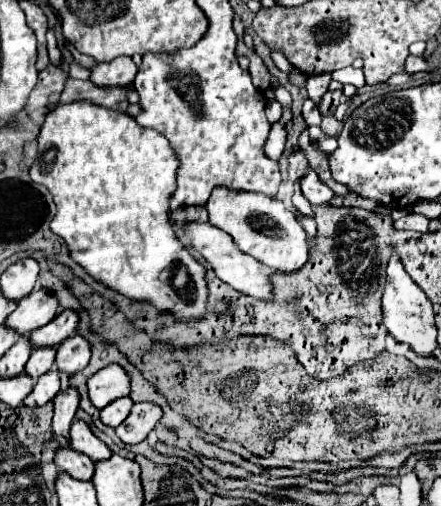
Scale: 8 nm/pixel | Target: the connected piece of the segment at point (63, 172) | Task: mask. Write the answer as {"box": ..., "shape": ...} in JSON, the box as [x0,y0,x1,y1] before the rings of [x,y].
{"box":[30,102,206,318],"shape":[[[94,102],[60,104],[46,114],[38,134],[38,156],[30,178],[44,184],[58,208],[50,230],[64,238],[70,256],[98,282],[136,300],[150,300],[158,310],[170,310],[180,318],[202,318],[206,312],[206,268],[198,264],[178,242],[168,218],[168,198],[174,192],[178,160],[166,138],[156,130],[142,128],[124,112]]]}

